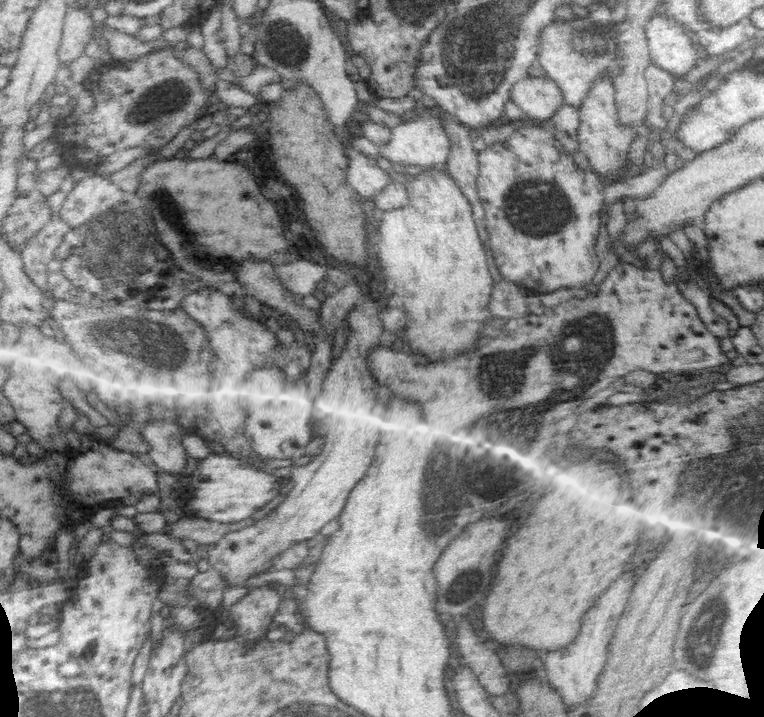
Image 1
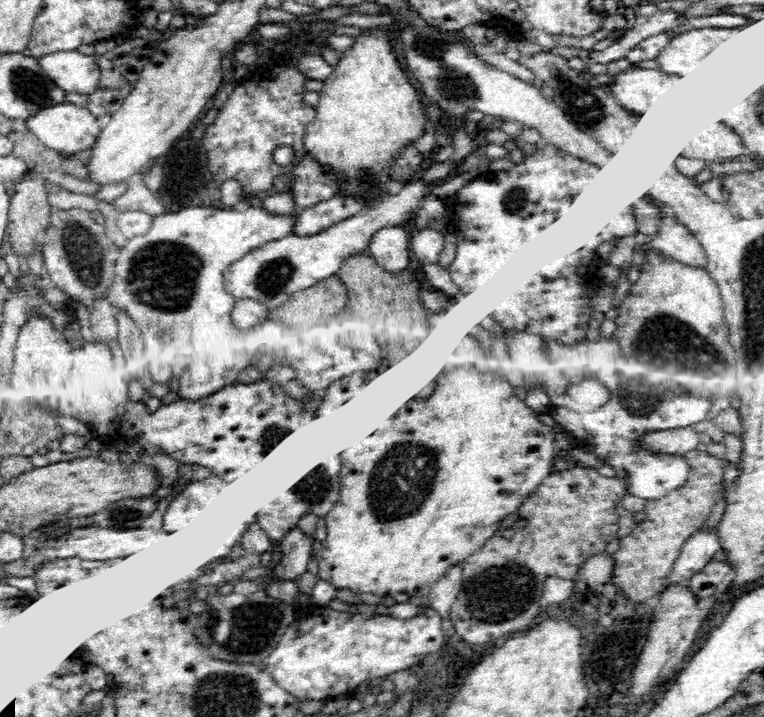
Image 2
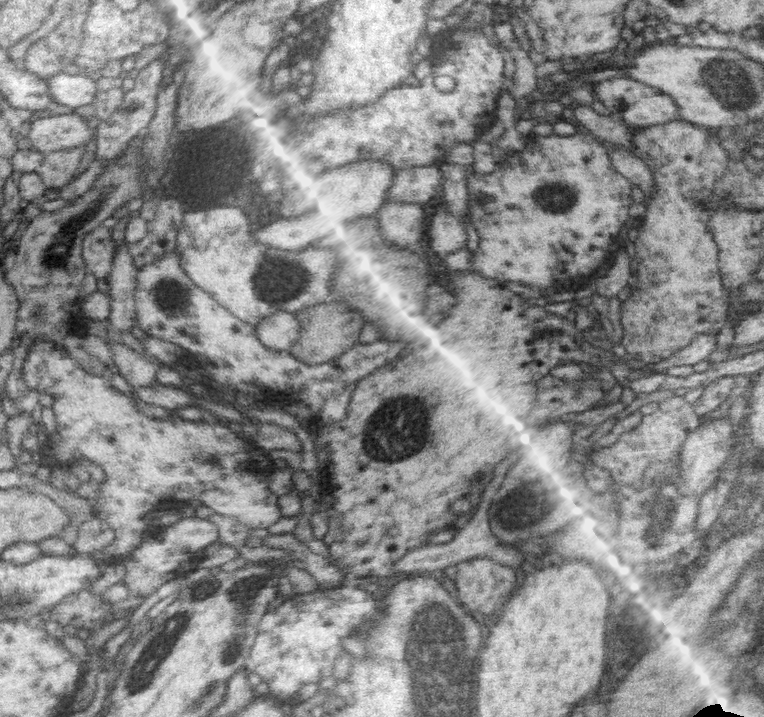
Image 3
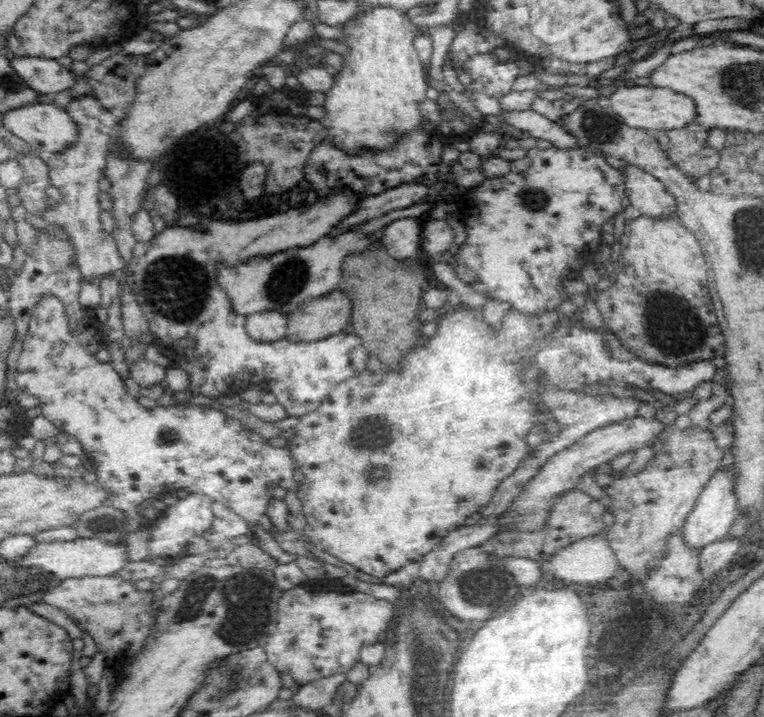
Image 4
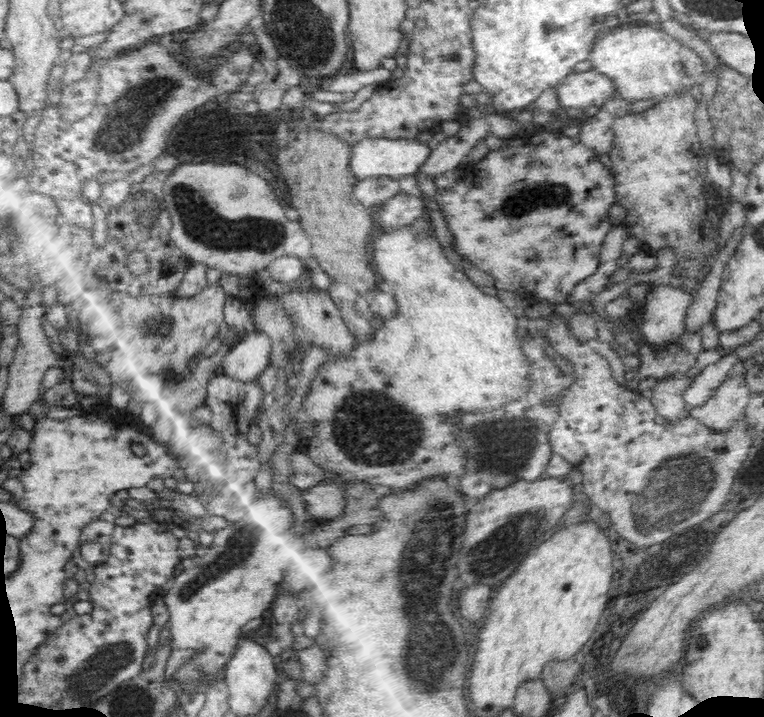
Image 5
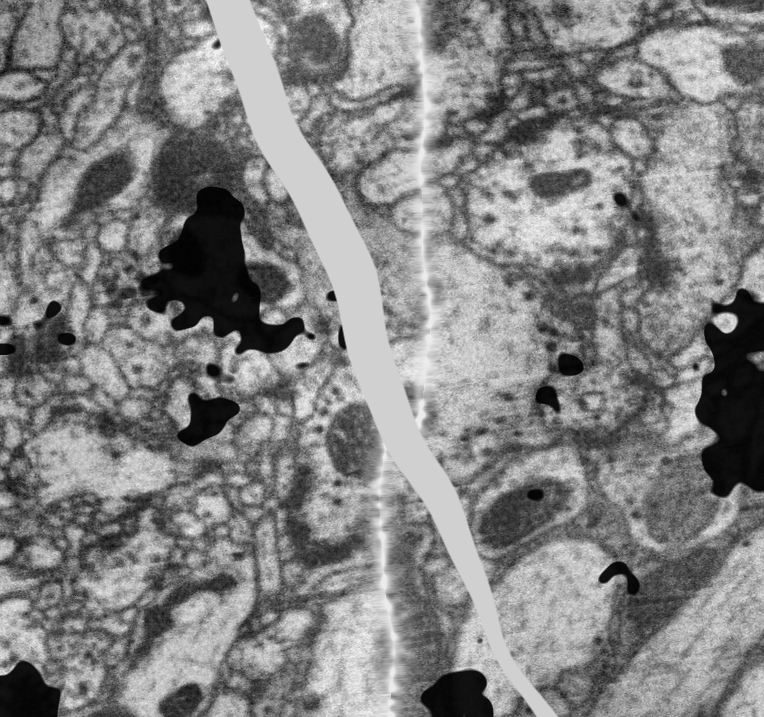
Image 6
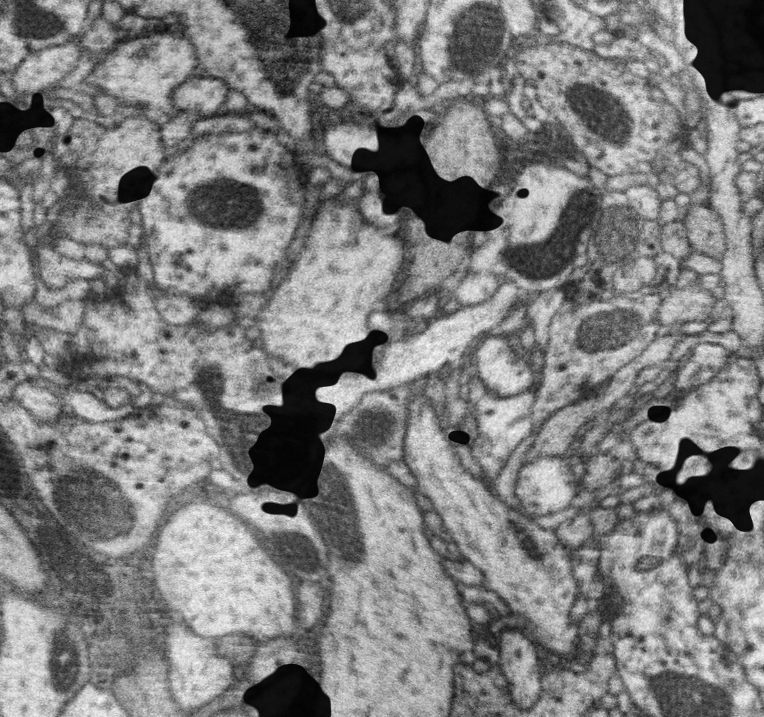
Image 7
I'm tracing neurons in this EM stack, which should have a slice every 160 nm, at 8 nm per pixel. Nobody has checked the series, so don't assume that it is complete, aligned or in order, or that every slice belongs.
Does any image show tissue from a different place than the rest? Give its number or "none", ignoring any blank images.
none

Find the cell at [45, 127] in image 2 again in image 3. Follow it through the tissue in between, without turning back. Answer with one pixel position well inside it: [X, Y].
[59, 132]

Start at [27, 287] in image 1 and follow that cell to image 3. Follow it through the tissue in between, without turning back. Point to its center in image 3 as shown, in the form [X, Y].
[133, 366]

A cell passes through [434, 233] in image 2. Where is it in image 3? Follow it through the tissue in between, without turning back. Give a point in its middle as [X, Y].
[447, 233]

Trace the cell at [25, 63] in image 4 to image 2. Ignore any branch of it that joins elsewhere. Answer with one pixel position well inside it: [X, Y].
[76, 73]

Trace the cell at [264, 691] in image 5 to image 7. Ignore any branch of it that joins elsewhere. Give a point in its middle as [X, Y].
[518, 661]

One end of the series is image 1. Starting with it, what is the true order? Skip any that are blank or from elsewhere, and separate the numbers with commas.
1, 7, 5, 6, 3, 4, 2

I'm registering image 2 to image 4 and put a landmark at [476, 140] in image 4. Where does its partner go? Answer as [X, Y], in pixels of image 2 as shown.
[463, 126]

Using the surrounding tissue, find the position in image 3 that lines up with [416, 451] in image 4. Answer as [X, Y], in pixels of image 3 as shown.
[440, 437]

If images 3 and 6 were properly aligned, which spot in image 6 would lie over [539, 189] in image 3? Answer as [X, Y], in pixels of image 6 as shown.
[541, 176]

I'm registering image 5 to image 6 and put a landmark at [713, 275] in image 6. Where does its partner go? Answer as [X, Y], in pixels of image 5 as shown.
[705, 279]

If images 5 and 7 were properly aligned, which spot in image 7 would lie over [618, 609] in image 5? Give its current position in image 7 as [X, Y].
[153, 621]

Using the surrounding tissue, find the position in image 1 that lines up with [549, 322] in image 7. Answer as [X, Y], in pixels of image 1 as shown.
[212, 327]

